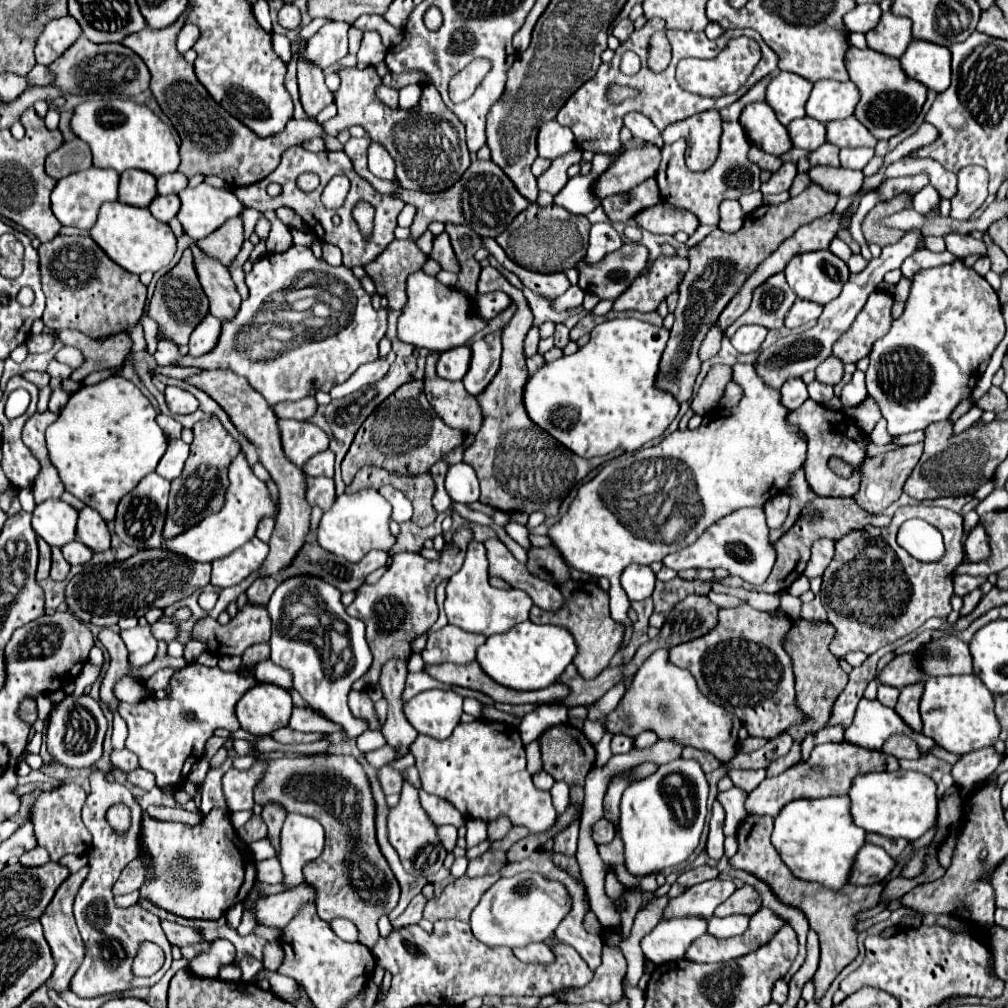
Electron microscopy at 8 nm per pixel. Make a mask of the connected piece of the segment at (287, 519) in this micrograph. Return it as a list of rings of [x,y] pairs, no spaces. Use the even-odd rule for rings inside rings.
[[[229,369],[227,371],[203,371],[199,375],[189,377],[187,381],[191,385],[199,387],[201,391],[205,391],[209,397],[213,397],[227,411],[227,415],[231,417],[231,421],[235,423],[239,433],[243,433],[245,437],[249,437],[255,443],[259,461],[271,473],[273,481],[279,487],[281,505],[279,505],[279,513],[275,519],[275,531],[269,539],[267,561],[263,561],[263,565],[259,569],[259,577],[279,577],[279,573],[283,573],[283,569],[287,569],[287,565],[291,565],[295,555],[299,555],[299,549],[305,545],[305,537],[309,533],[311,507],[305,501],[303,473],[293,463],[289,463],[283,455],[277,417],[275,417],[273,409],[267,405],[267,401],[263,401],[263,395],[255,393],[255,389],[251,389],[251,385],[247,385],[245,377],[229,373]]]

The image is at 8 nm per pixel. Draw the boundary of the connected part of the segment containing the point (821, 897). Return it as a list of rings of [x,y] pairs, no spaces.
[[[747,815],[739,823],[739,829],[737,829],[739,849],[729,859],[729,863],[735,869],[743,869],[743,871],[759,877],[761,881],[765,881],[771,887],[771,891],[775,893],[775,897],[779,897],[779,901],[805,913],[809,927],[819,935],[819,941],[821,941],[821,963],[819,963],[819,969],[813,977],[815,989],[817,989],[815,997],[819,999],[827,991],[831,981],[837,977],[837,973],[841,969],[845,969],[857,957],[857,953],[859,953],[857,951],[857,933],[853,931],[855,913],[869,909],[869,907],[875,907],[879,903],[883,883],[875,883],[875,885],[867,885],[867,887],[845,885],[845,889],[841,889],[841,891],[831,891],[819,883],[799,881],[791,873],[791,869],[787,869],[787,865],[783,865],[783,859],[779,857],[777,849],[771,845],[771,829],[773,829],[771,817]]]

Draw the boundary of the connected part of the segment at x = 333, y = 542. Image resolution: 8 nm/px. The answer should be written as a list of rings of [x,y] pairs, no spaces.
[[[365,489],[353,495],[343,493],[337,497],[335,505],[323,513],[317,529],[317,541],[325,551],[337,553],[347,561],[357,563],[373,549],[391,551],[391,547],[395,545],[395,537],[389,531],[389,517],[391,505],[379,495],[379,491]]]

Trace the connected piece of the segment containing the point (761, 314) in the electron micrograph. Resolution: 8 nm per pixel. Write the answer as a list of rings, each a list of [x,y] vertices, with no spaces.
[[[785,273],[769,277],[761,287],[753,291],[751,307],[725,329],[725,337],[731,337],[741,325],[755,323],[767,329],[781,329],[787,311],[793,307],[797,295],[787,285]]]

